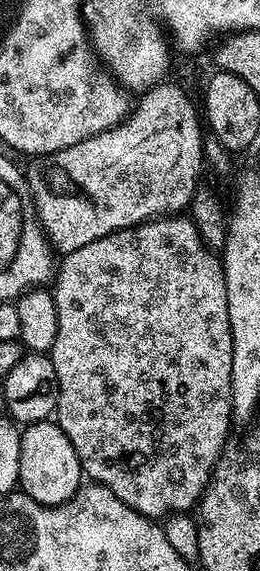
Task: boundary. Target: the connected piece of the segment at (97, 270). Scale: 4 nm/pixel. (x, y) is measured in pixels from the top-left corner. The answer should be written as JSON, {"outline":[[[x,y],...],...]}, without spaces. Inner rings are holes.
{"outline":[[[159,216],[140,226],[92,240],[92,244],[84,244],[84,248],[76,248],[76,252],[65,255],[57,263],[53,282],[58,331],[48,356],[58,377],[56,421],[68,440],[72,440],[72,448],[76,448],[83,475],[91,483],[107,486],[113,494],[120,496],[120,500],[124,500],[124,504],[128,504],[128,508],[140,512],[145,518],[162,520],[165,514],[193,511],[210,482],[219,455],[228,445],[226,437],[232,427],[232,328],[228,324],[228,288],[224,288],[221,257],[207,246],[189,217]]]}

